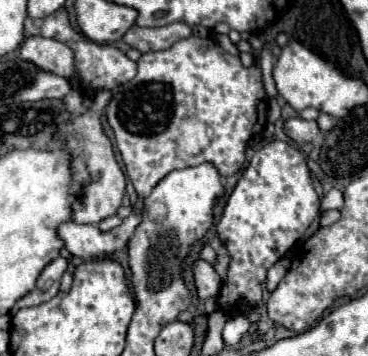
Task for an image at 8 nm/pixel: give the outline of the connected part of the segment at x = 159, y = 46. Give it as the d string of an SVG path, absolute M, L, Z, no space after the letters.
M175 22L163 28L141 28L141 26L131 26L123 40L141 50L141 52L153 52L153 50L163 50L175 44L177 40L183 40L191 36L191 28L183 22Z

